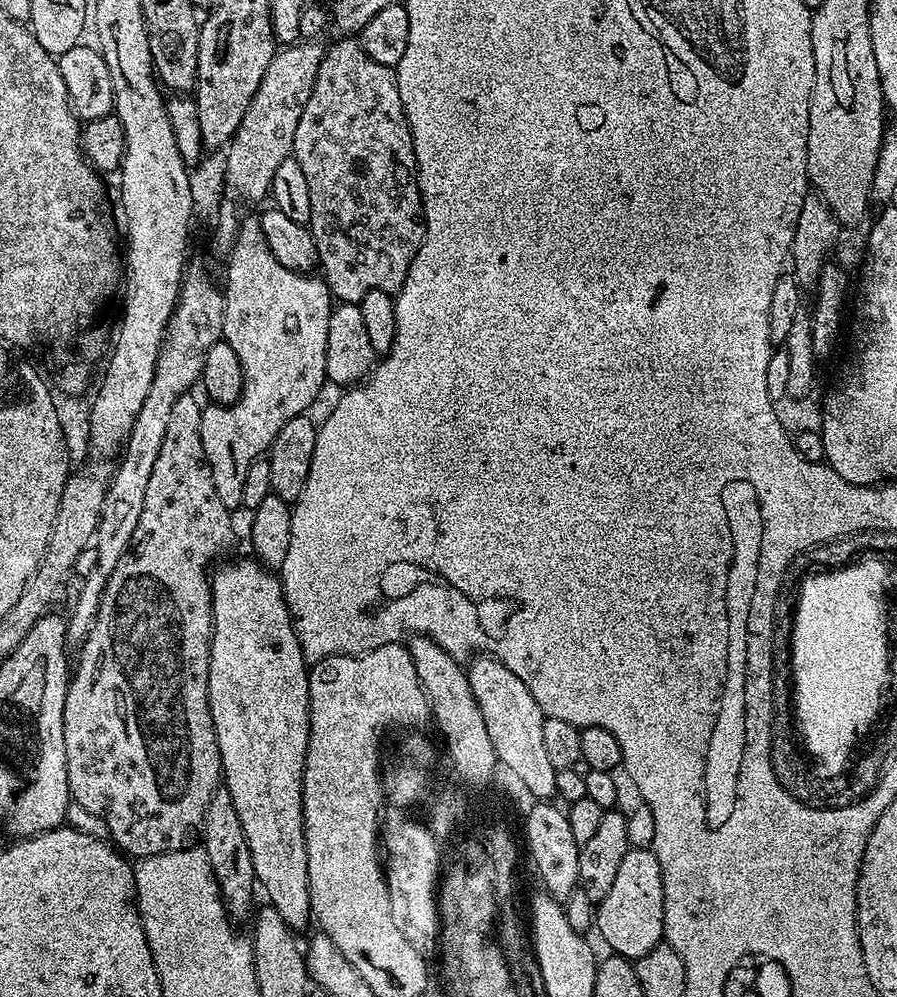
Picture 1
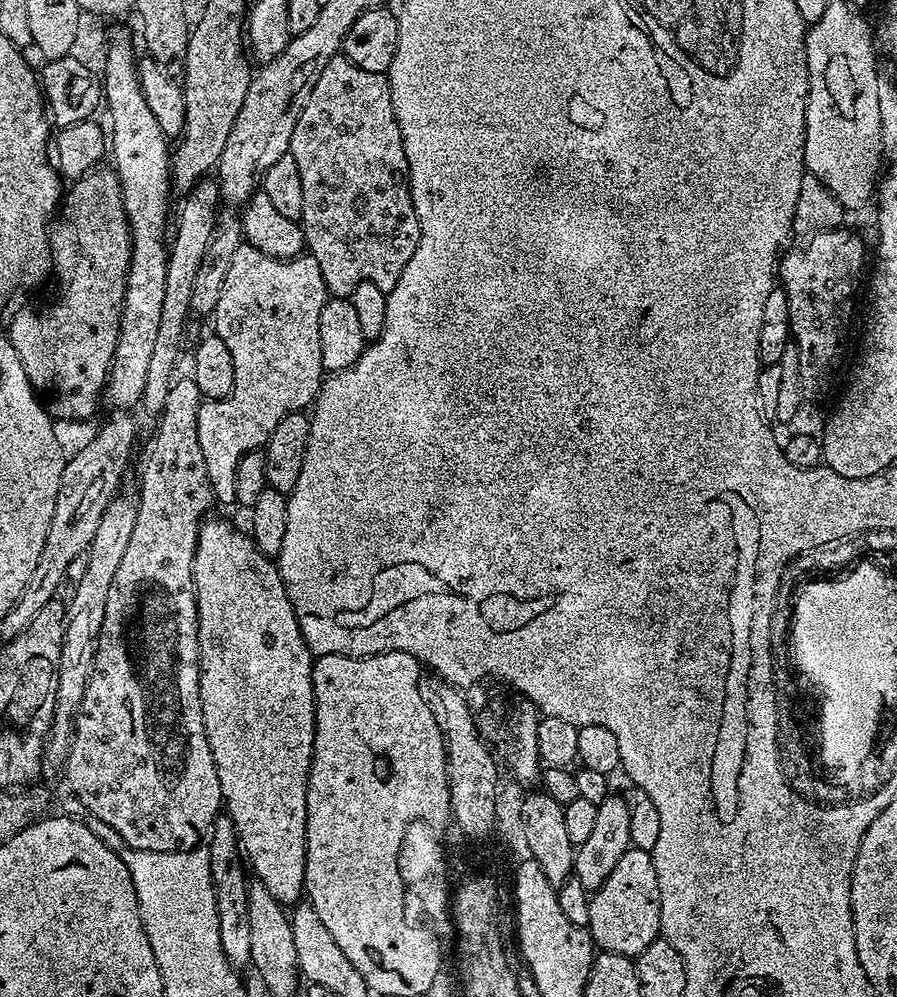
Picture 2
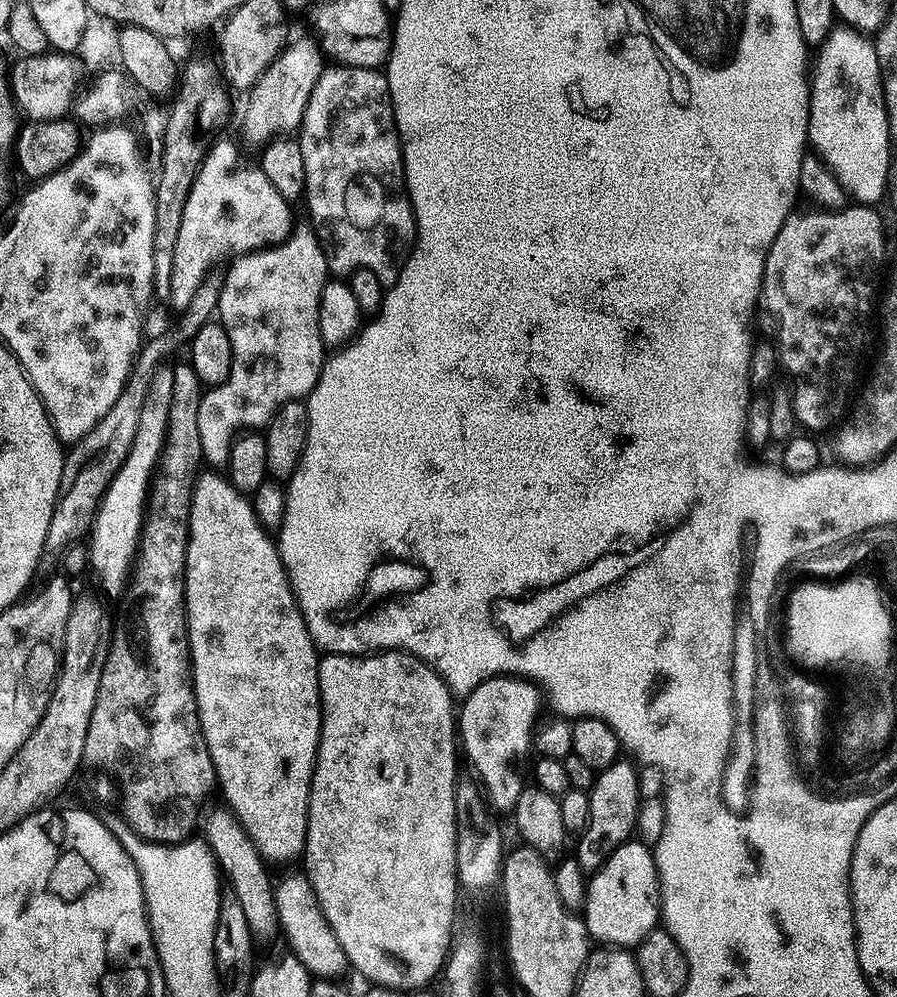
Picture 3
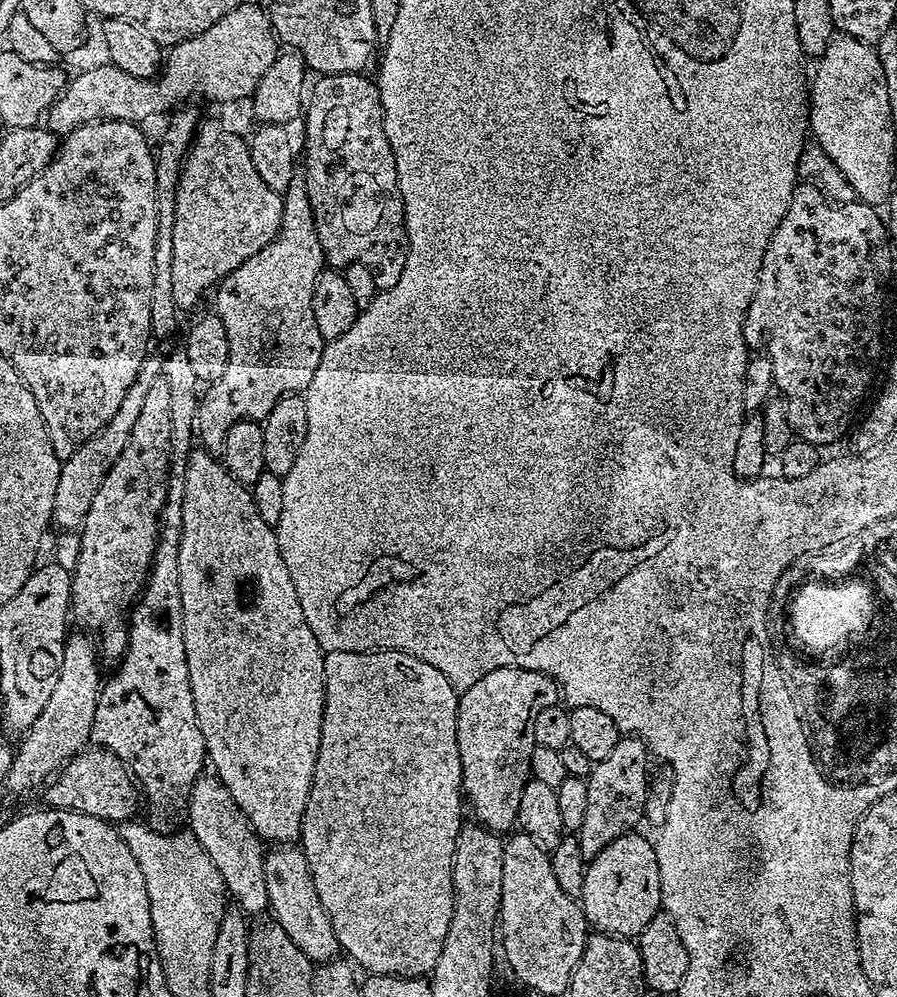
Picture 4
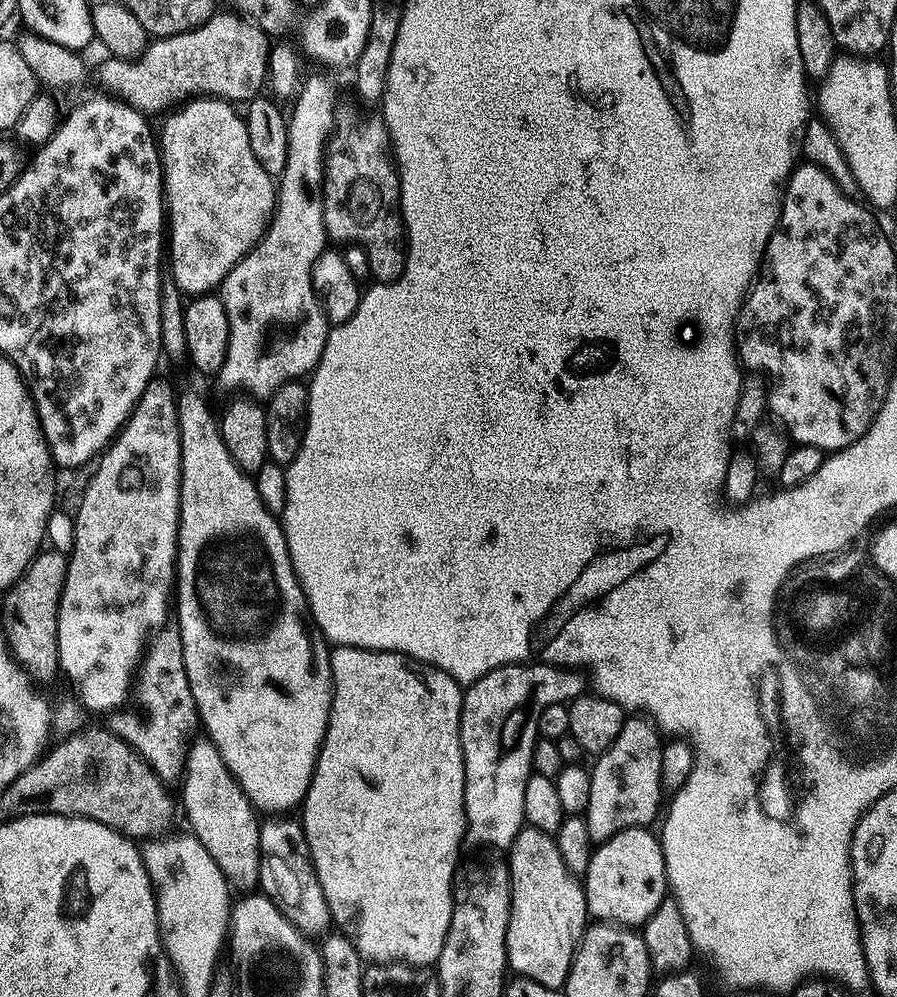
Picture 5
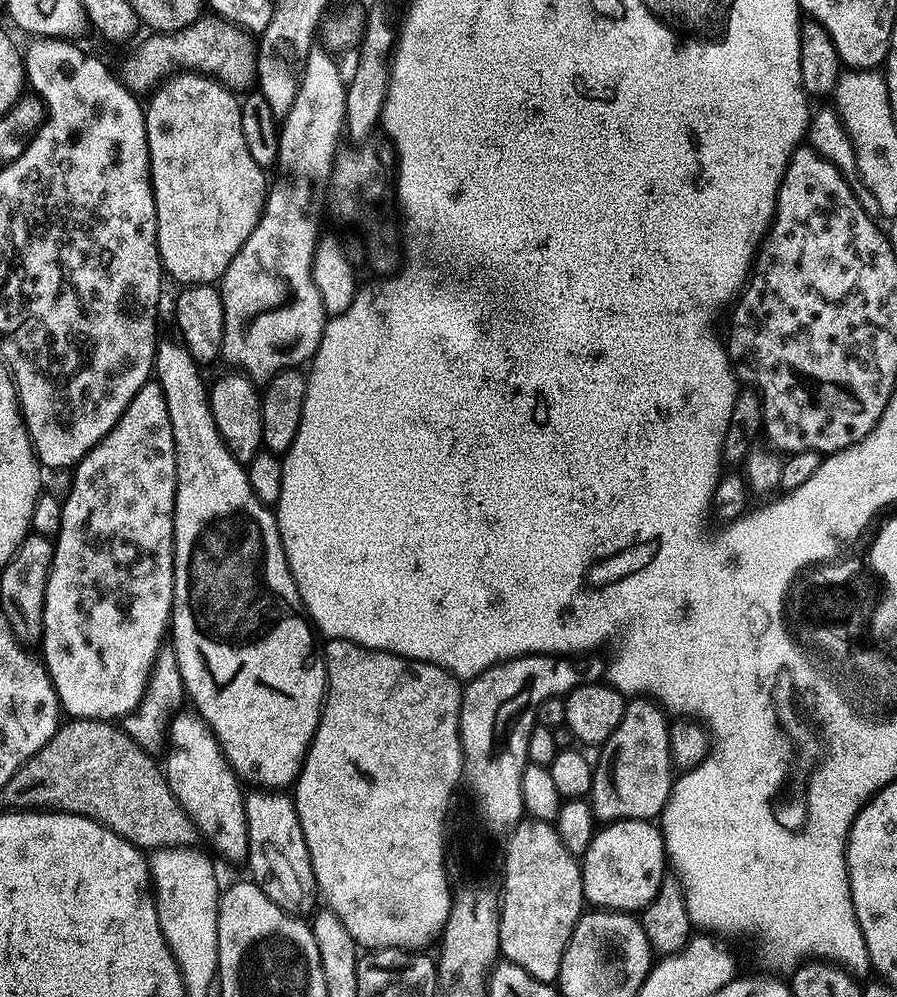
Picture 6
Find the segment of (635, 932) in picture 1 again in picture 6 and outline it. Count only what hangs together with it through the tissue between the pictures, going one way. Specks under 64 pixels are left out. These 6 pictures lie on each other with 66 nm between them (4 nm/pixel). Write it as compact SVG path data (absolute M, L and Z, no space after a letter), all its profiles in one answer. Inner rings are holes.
M613 820L601 827L592 837L586 854L582 857L584 899L593 909L610 912L639 913L658 894L666 873L666 853L663 831L651 820Z

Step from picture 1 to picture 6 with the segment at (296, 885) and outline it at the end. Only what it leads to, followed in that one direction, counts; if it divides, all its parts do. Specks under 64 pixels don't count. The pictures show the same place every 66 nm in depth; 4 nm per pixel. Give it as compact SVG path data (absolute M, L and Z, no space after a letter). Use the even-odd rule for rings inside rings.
M157 343L155 379L159 380L166 394L167 406L170 410L170 426L174 430L174 450L176 451L176 505L174 506L174 538L172 553L174 554L174 590L172 591L172 619L170 621L170 644L176 649L178 666L182 674L184 691L190 704L193 704L200 719L208 724L208 729L220 744L228 765L231 766L241 781L248 780L260 790L284 790L284 787L295 785L297 777L304 766L304 758L308 755L308 747L320 725L320 711L324 709L324 698L328 690L328 666L321 641L316 641L318 632L309 623L308 609L298 594L298 586L292 577L288 559L282 546L280 531L276 525L273 509L260 501L248 481L245 465L237 462L226 450L222 438L218 434L218 426L214 422L210 392L204 388L204 380L200 377L201 365L188 353L183 343Z

